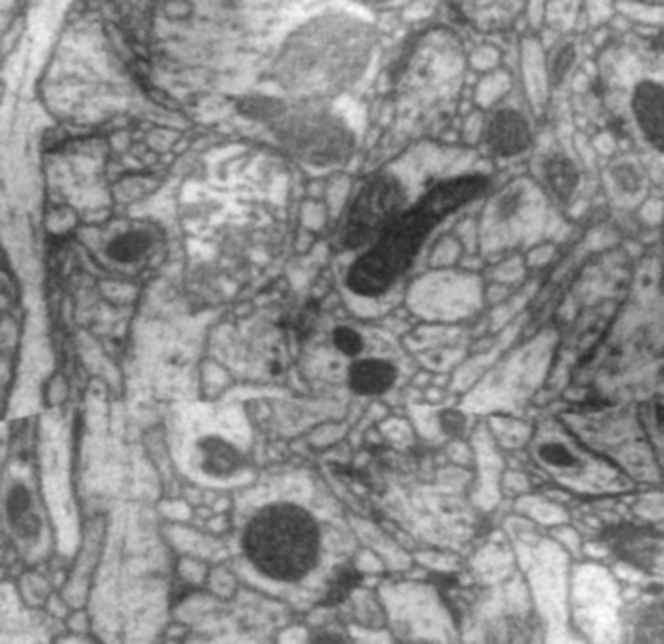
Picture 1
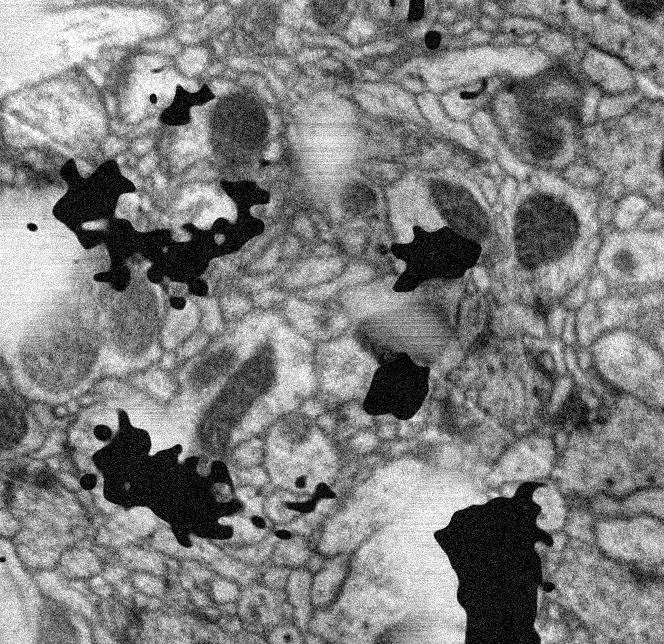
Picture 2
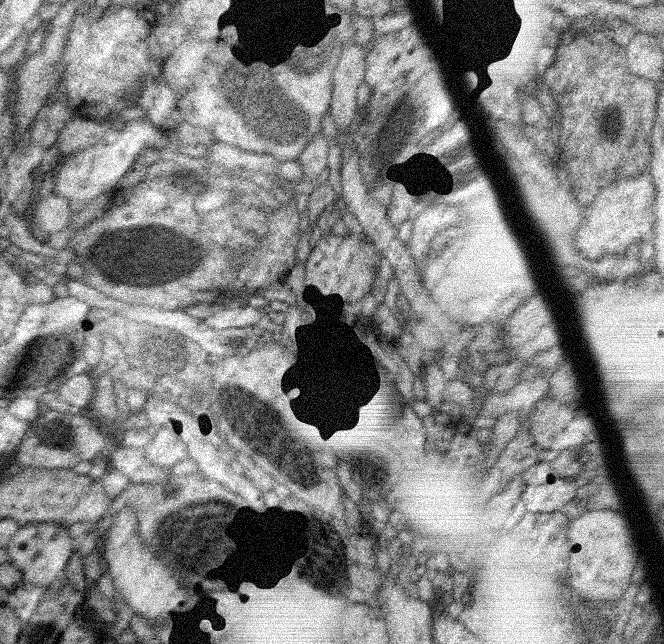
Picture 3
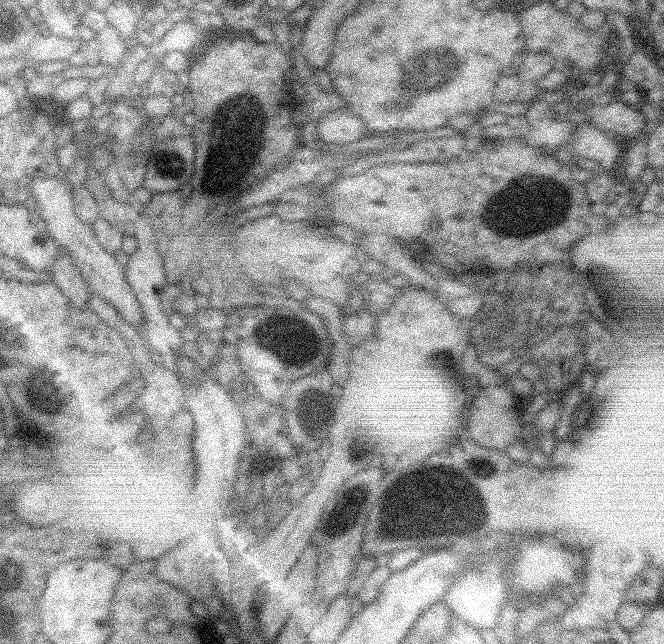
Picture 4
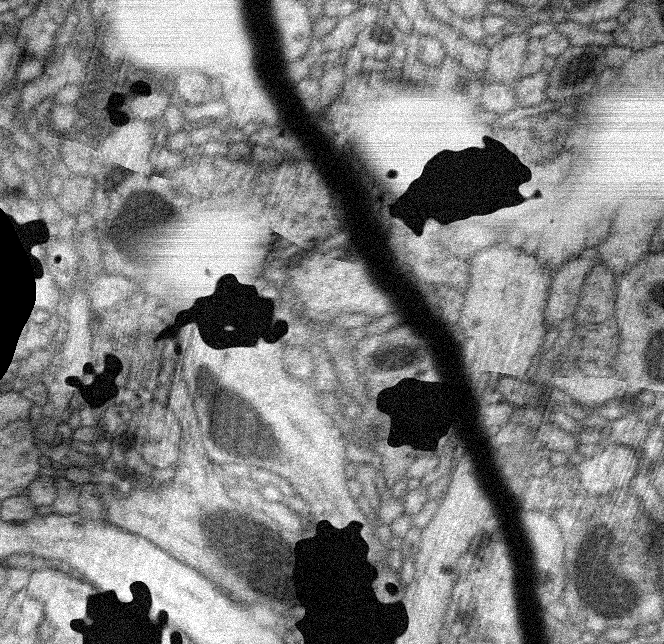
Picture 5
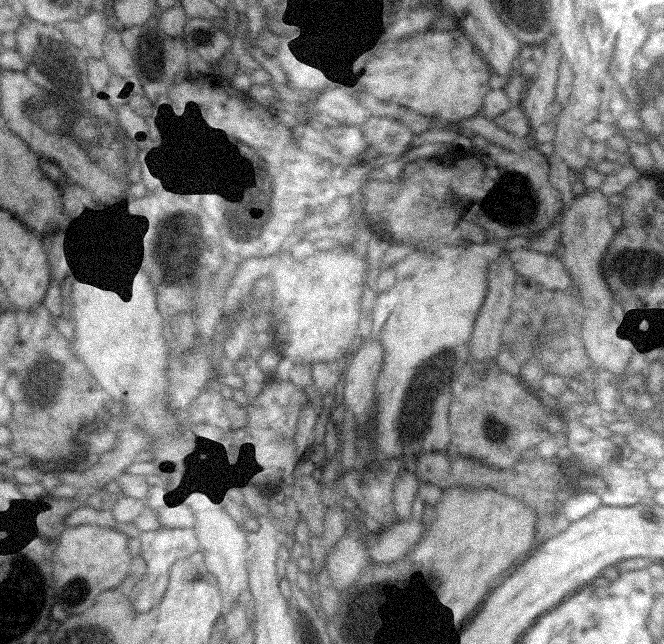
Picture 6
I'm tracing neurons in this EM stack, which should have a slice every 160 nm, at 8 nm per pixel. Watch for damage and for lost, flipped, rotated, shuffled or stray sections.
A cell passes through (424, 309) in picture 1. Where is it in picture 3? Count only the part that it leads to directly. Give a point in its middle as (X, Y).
(480, 280)

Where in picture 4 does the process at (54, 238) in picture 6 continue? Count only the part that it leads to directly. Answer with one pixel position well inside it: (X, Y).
(165, 399)

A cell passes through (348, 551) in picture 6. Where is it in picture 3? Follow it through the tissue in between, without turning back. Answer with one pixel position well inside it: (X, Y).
(364, 636)

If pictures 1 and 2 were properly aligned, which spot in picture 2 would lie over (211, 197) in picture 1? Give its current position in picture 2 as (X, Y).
(201, 203)

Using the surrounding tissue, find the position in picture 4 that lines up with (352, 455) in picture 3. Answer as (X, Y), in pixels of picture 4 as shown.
(329, 403)

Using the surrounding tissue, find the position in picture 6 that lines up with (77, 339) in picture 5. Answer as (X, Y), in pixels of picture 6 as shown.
(603, 329)

